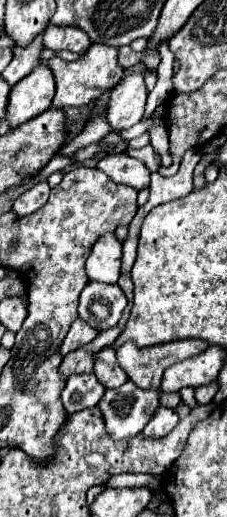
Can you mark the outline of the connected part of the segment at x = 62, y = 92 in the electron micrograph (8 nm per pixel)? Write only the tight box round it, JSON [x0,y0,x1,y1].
[48,43,124,109]

